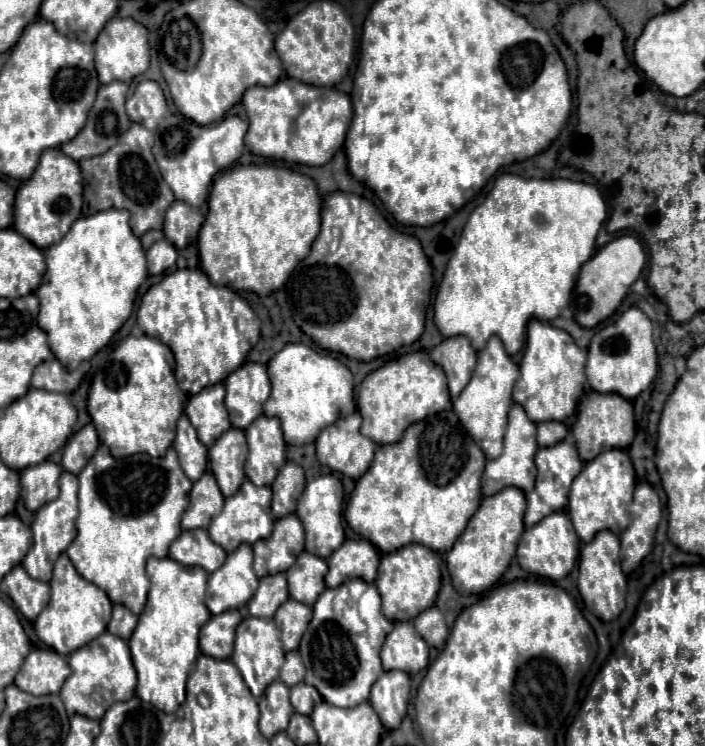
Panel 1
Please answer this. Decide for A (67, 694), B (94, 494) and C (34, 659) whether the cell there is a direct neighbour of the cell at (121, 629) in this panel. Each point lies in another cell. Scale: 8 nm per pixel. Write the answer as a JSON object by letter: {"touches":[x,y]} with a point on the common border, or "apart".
{"A":{"touches":[116,636]},"B":{"touches":[126,607]},"C":"apart"}

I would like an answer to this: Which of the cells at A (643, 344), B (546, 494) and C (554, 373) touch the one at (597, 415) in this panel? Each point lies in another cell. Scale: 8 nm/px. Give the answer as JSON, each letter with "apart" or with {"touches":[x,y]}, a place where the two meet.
{"A":{"touches":[609,392]},"B":{"touches":[577,451]},"C":{"touches":[579,402]}}

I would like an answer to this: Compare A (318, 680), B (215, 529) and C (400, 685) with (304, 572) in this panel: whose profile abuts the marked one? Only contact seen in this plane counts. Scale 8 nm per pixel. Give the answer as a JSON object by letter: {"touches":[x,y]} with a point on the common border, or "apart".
{"A":{"touches":[317,596]},"B":"apart","C":"apart"}

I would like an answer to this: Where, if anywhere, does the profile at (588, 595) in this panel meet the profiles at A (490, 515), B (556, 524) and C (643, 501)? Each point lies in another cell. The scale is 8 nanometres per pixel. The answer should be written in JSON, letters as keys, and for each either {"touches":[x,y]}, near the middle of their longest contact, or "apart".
{"A":"apart","B":{"touches":[578,554]},"C":{"touches":[620,557]}}

